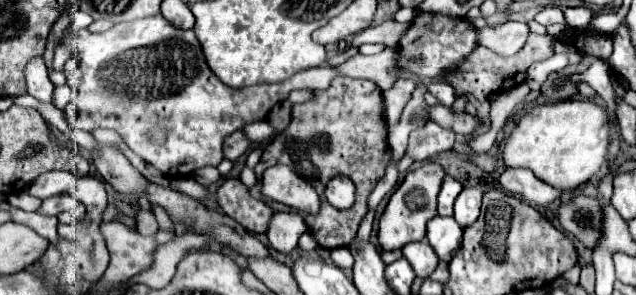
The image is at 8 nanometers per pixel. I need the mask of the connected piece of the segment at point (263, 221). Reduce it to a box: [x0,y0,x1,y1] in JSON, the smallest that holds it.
[218,180,272,234]

